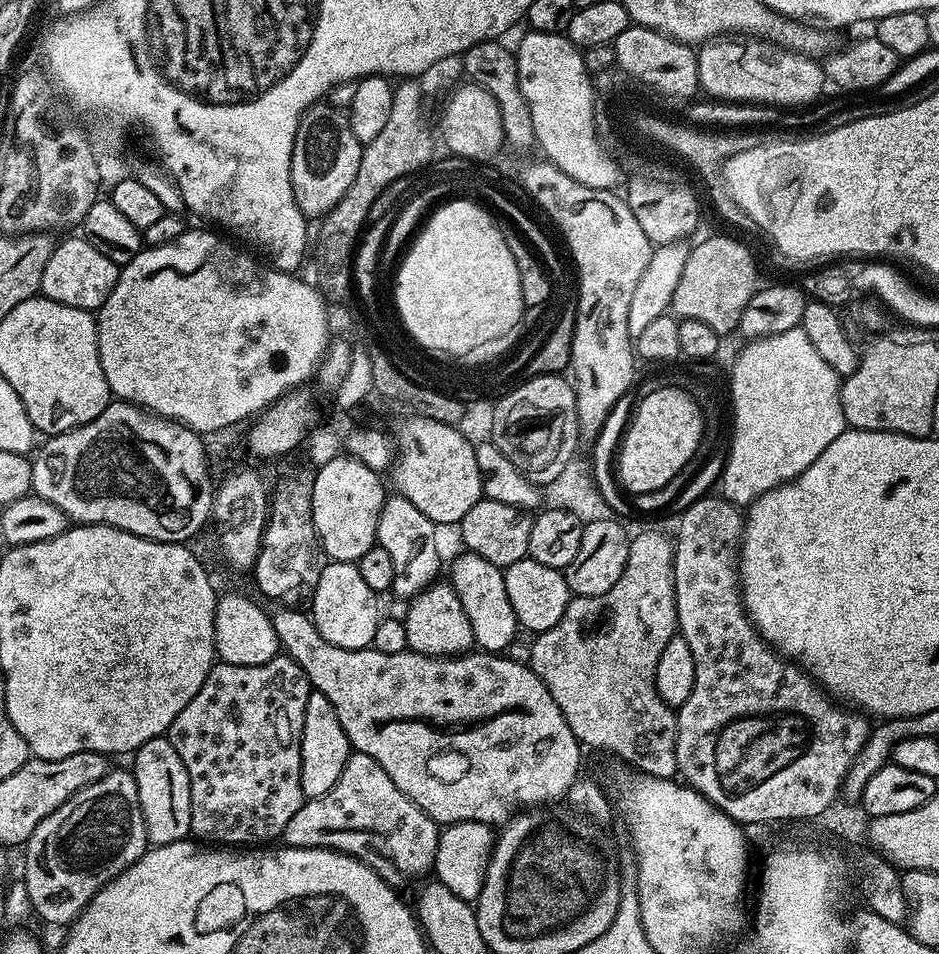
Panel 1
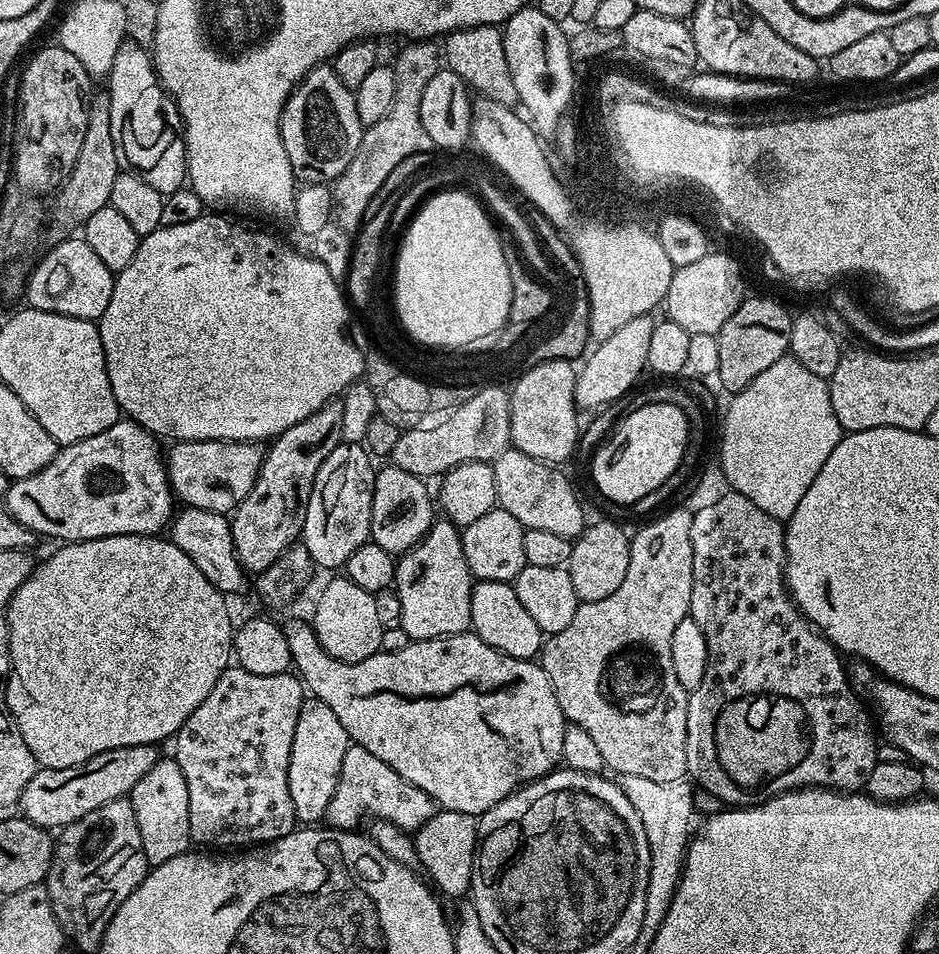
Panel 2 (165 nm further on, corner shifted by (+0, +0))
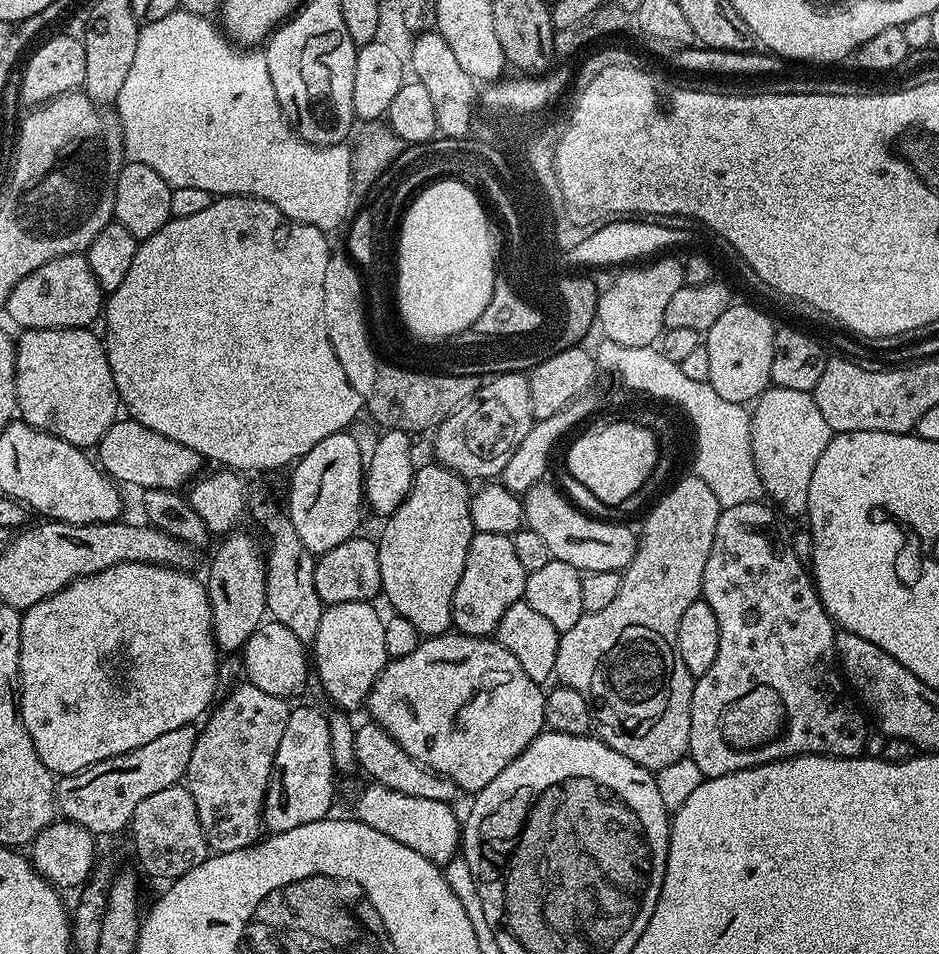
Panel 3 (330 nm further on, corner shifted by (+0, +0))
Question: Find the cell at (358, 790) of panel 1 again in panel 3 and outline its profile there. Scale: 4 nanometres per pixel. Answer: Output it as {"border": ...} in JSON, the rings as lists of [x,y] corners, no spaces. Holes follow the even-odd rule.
{"border":[[[367,723],[356,728],[354,738],[356,762],[361,773],[365,772],[368,778],[390,790],[398,790],[398,794],[410,794],[410,798],[431,798],[433,802],[453,803],[458,795],[458,789],[454,782],[450,782],[450,778],[440,776],[414,758],[410,758],[379,724]]]}

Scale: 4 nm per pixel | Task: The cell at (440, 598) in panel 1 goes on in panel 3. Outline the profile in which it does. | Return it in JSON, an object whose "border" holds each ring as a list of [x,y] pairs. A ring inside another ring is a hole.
{"border":[[[435,462],[424,464],[421,468],[419,465],[412,473],[410,494],[406,494],[402,506],[398,506],[398,510],[383,521],[384,529],[376,540],[383,599],[388,599],[391,611],[412,623],[420,631],[421,637],[442,636],[452,628],[454,590],[458,590],[474,535],[469,499],[470,484],[463,476]]]}

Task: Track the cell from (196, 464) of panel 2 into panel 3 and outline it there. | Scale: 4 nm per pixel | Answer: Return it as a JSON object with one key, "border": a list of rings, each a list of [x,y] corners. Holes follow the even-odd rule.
{"border":[[[131,418],[117,419],[116,423],[110,426],[110,430],[106,430],[106,434],[102,434],[99,444],[95,445],[94,456],[105,476],[112,477],[121,485],[133,484],[137,490],[146,488],[170,490],[171,492],[184,490],[202,472],[200,469],[202,458],[190,446],[182,446],[182,442],[174,442],[174,438],[166,438],[166,434],[158,434],[158,430],[150,430],[150,426],[142,426],[142,422]]]}

